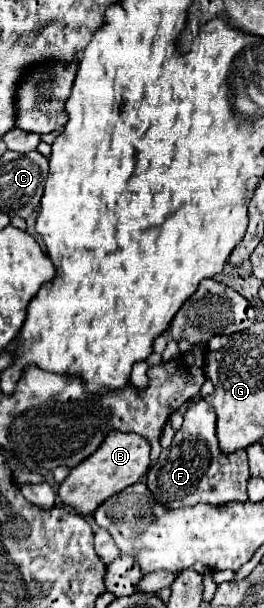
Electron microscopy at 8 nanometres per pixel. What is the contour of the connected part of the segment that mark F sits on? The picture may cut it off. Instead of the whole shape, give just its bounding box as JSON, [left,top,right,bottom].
[146,399,248,509]

